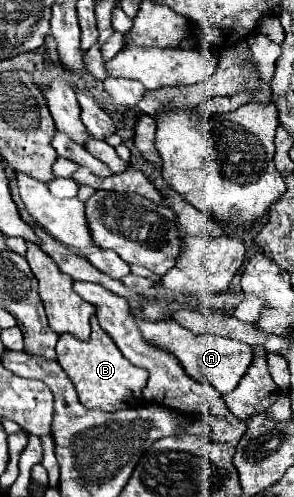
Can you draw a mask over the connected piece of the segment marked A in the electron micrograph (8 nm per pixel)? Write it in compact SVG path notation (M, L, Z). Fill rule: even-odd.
M134 316L134 320L140 326L140 332L146 342L150 342L160 350L168 350L172 356L180 360L180 364L184 366L184 372L190 378L212 384L220 394L232 392L252 362L252 348L244 342L210 336L210 334L194 334L182 328L180 324L170 324L170 322L148 322L140 316Z

